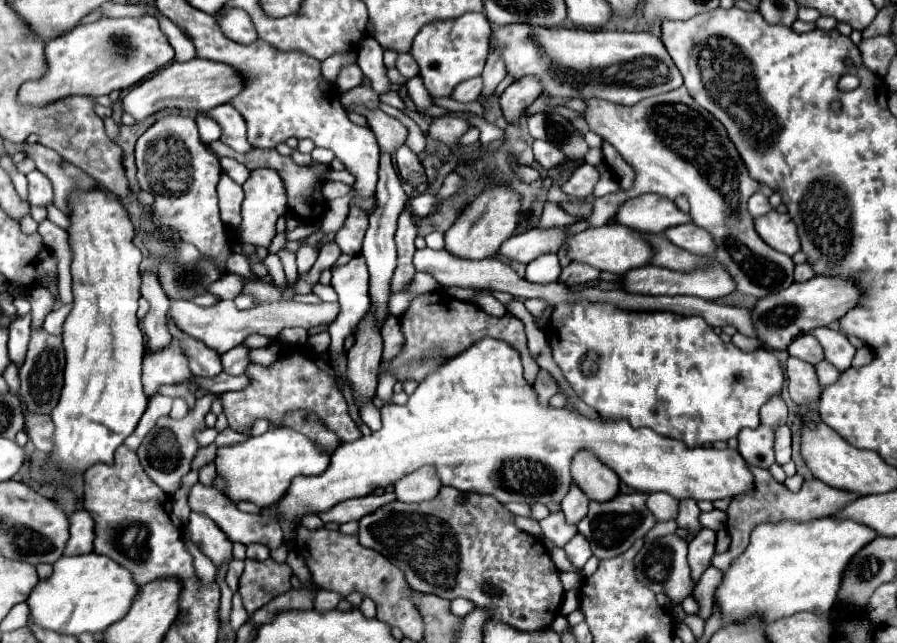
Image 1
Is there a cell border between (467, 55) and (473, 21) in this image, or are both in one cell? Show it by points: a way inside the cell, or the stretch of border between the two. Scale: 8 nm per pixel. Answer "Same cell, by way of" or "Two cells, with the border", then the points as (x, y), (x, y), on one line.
Same cell, by way of (468, 39)

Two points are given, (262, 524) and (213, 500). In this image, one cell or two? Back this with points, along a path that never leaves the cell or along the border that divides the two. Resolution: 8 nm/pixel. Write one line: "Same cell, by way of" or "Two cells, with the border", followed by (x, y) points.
Same cell, by way of (225, 512)

